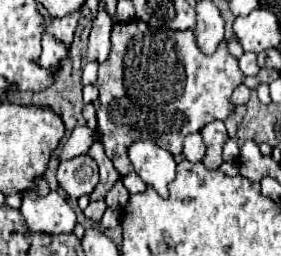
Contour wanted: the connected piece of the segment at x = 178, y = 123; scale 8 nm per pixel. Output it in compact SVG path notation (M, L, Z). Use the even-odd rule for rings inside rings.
M133 19L129 23L115 25L111 31L111 55L99 67L99 103L97 103L97 133L103 141L107 157L113 161L115 169L121 175L131 173L131 161L127 157L127 145L131 141L155 141L159 147L167 149L171 155L183 151L183 139L189 133L197 133L205 123L215 119L225 119L233 105L229 97L237 85L241 85L245 75L241 73L237 59L229 53L227 41L221 41L213 55L203 55L195 45L195 35L191 29L173 31L173 29L149 29L145 23Z

